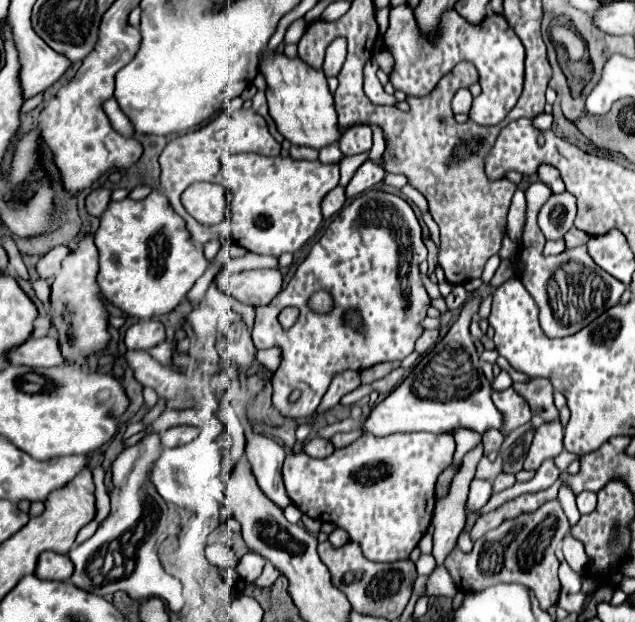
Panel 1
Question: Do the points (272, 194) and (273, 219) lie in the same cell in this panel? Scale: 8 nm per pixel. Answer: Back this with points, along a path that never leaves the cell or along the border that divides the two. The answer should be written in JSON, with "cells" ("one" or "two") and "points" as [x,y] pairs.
{"cells":"one","points":[[270,208]]}

